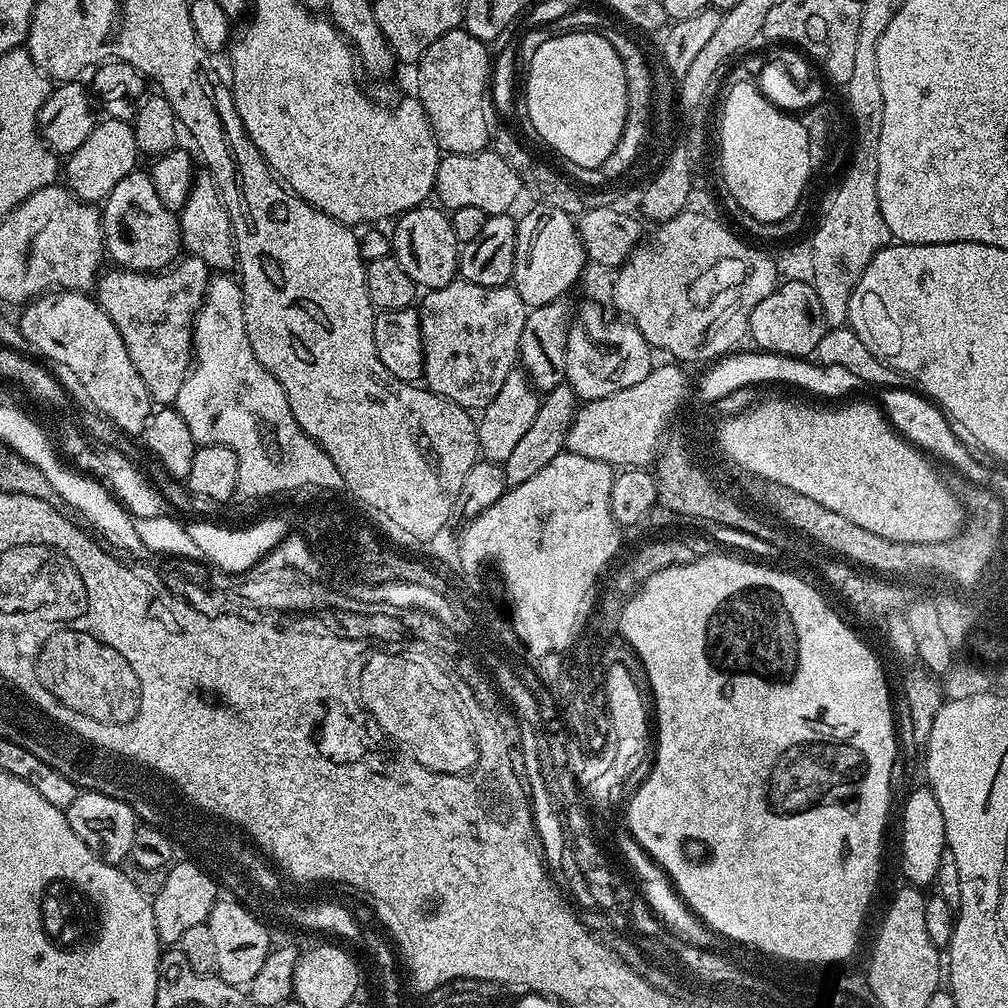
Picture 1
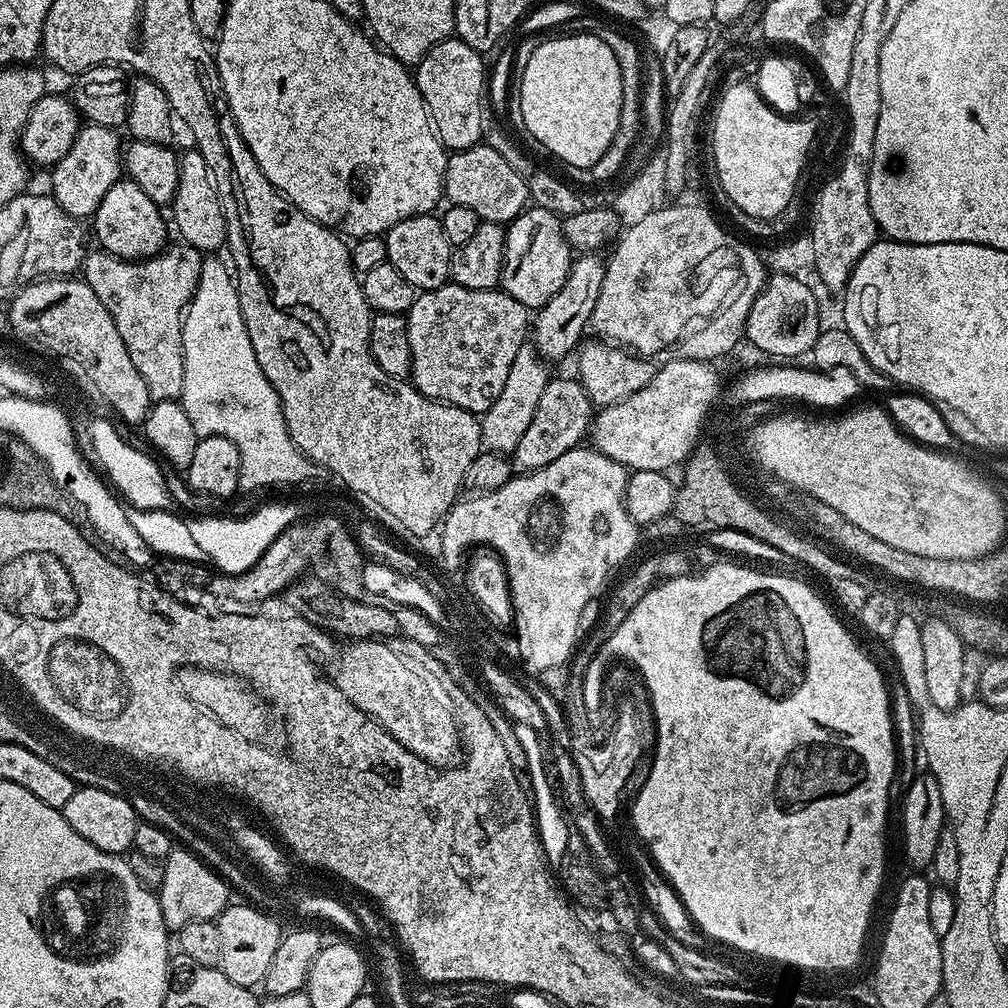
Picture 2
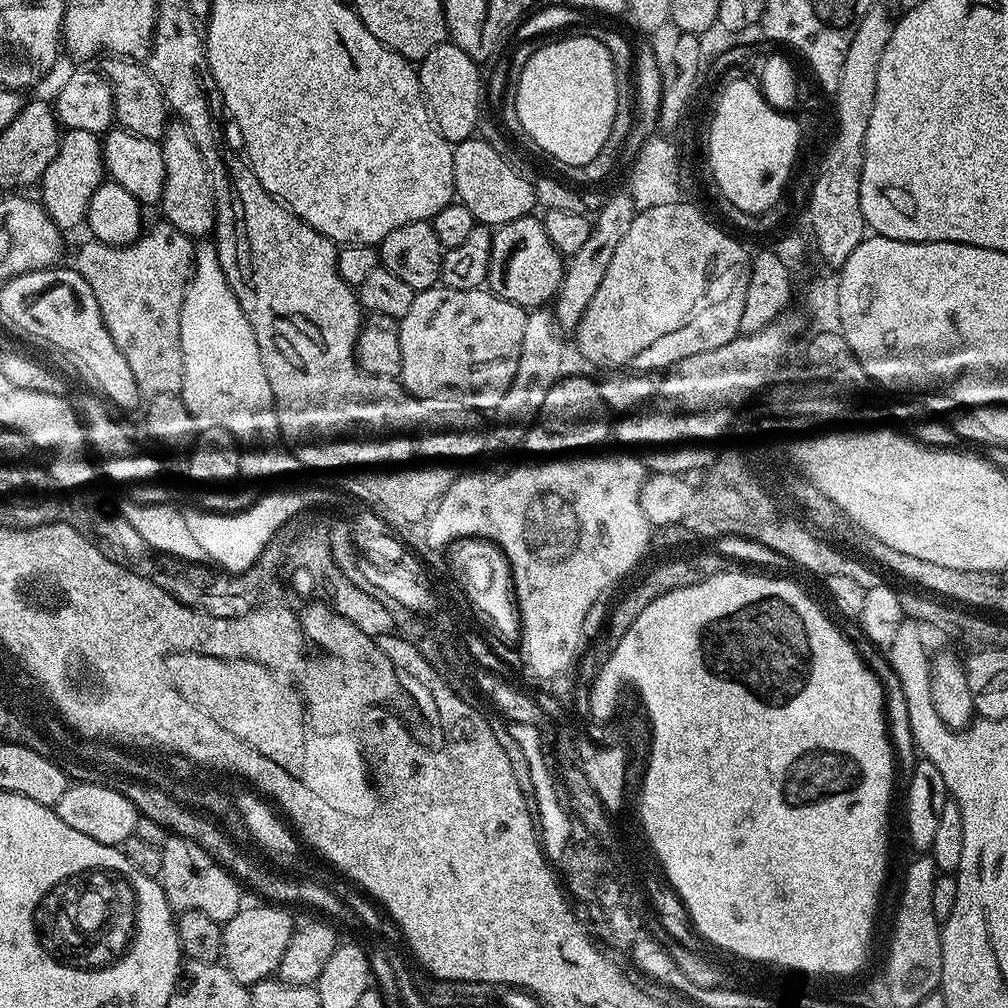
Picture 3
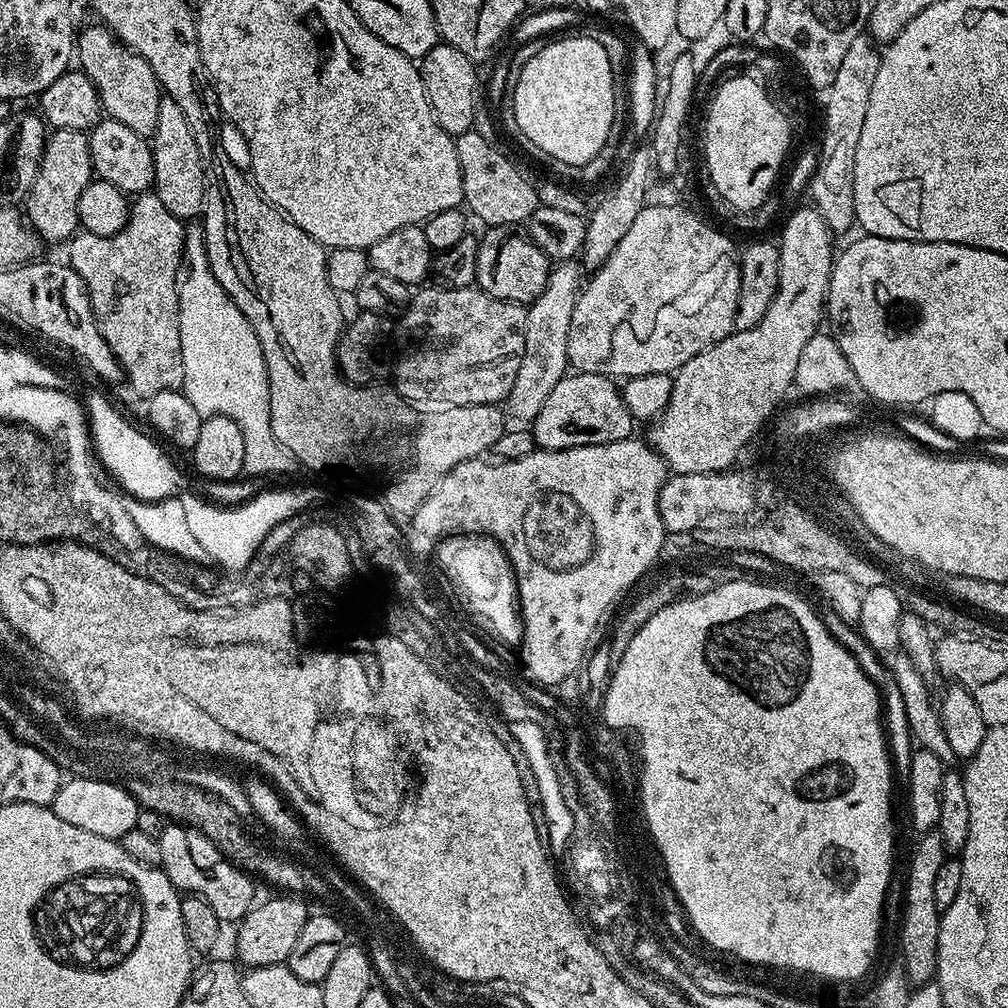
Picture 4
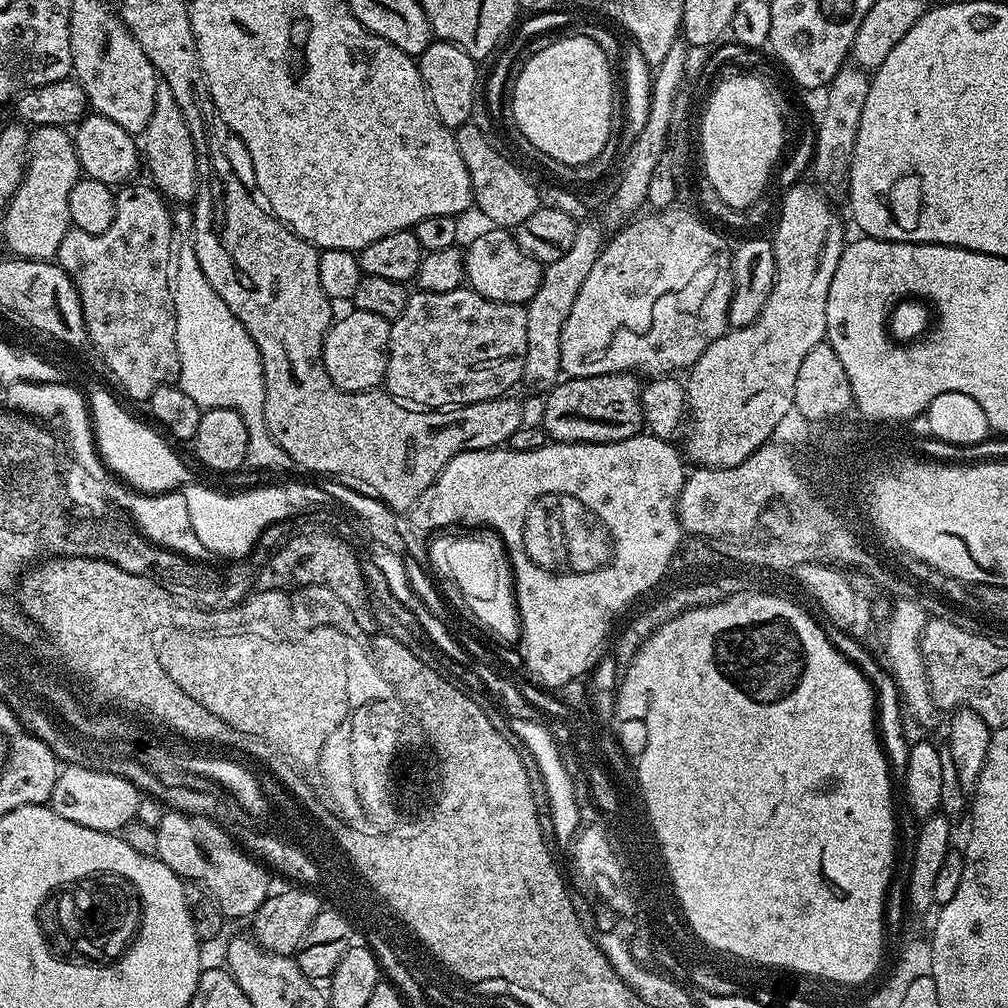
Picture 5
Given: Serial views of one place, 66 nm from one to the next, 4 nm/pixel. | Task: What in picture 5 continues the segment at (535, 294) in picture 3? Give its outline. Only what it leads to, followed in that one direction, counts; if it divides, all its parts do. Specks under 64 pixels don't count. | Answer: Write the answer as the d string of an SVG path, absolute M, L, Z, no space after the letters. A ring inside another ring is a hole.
M488 226L485 232L478 233L466 244L464 274L467 287L494 302L526 306L537 293L544 270L545 265L539 264L533 256L526 254L526 250L522 250L522 246L518 246L515 235L509 229Z

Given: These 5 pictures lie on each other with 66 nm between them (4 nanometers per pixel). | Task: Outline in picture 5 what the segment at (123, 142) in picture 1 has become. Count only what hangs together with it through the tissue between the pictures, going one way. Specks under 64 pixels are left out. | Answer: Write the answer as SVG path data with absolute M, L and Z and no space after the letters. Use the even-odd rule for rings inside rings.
M46 126L31 133L28 167L18 190L2 212L4 240L13 257L25 260L52 260L55 257L58 246L62 246L62 238L66 238L72 227L70 190L74 190L81 176L76 141L65 129Z

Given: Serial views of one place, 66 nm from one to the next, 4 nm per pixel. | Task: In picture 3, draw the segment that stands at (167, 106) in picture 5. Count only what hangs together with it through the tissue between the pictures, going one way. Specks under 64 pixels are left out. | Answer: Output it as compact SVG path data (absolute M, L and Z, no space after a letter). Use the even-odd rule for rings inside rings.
M176 122L164 132L164 139L161 143L162 158L166 161L166 182L162 190L162 198L158 205L159 211L164 211L163 219L173 224L182 234L193 238L208 238L216 230L216 191L212 189L212 176L208 173L206 158L202 150L194 142L191 132L183 123Z

